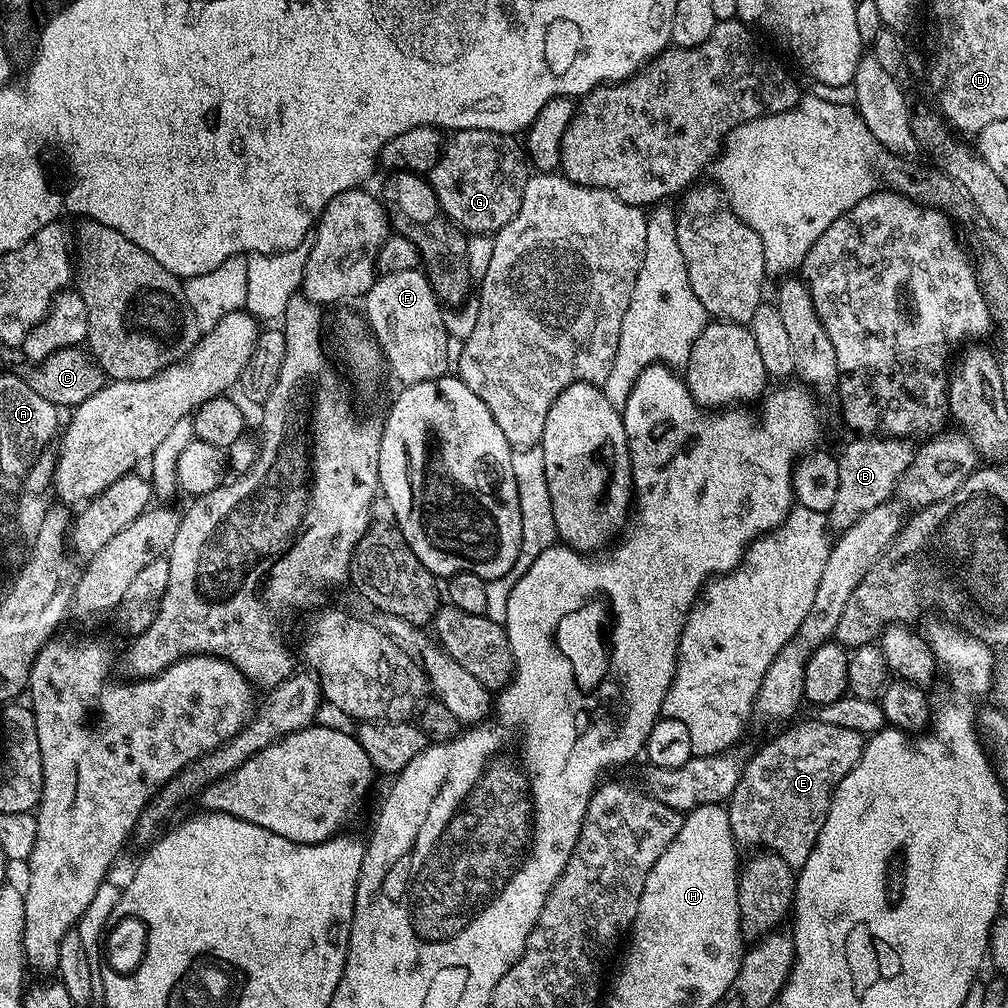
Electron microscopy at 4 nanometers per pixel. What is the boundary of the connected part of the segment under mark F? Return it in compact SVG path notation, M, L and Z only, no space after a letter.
M420 268L377 275L370 290L362 297L362 304L362 315L370 322L387 367L401 380L401 385L437 380L449 371L450 337L444 325L445 309Z

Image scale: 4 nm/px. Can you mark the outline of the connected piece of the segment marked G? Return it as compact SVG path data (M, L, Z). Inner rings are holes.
M464 128L457 129L451 136L449 141L445 141L440 158L429 169L429 184L435 190L443 213L462 230L470 234L495 234L508 224L521 205L530 175L527 153L521 141L511 133Z

